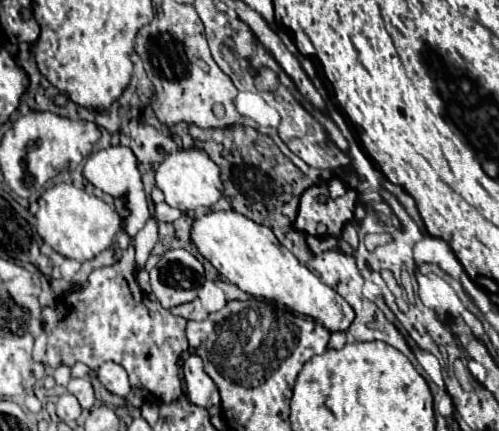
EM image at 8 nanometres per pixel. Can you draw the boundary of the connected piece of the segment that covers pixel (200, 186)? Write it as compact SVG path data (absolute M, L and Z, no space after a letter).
M182 149L170 153L156 169L156 185L162 189L166 203L180 211L204 209L214 205L222 197L220 167L204 151L198 149Z

